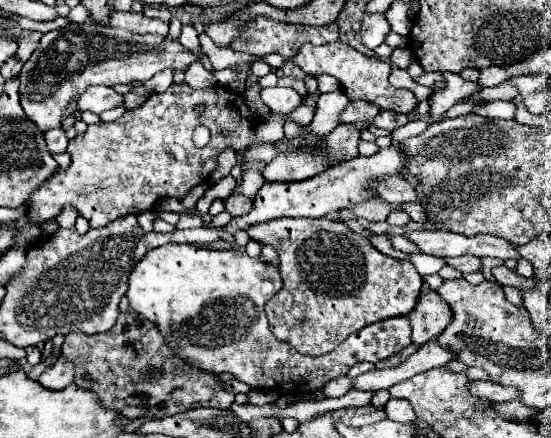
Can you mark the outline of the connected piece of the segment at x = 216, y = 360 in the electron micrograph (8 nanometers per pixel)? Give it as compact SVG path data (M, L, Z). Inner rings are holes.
M168 243L162 247L152 249L146 253L134 267L128 279L128 291L126 297L130 301L130 307L152 321L158 331L162 333L166 345L172 349L174 355L182 357L192 367L198 367L202 371L210 373L230 373L234 379L250 385L260 387L264 391L280 391L280 393L292 393L292 395L306 395L322 389L330 379L346 375L348 369L360 361L376 363L380 359L386 359L394 353L400 353L410 343L410 321L408 317L390 317L380 323L372 323L358 333L350 335L346 341L342 341L334 351L312 357L298 353L292 345L280 341L274 337L270 323L264 313L266 301L282 289L280 273L274 265L262 263L260 259L248 257L244 251L212 251L202 249L194 245L178 245Z

